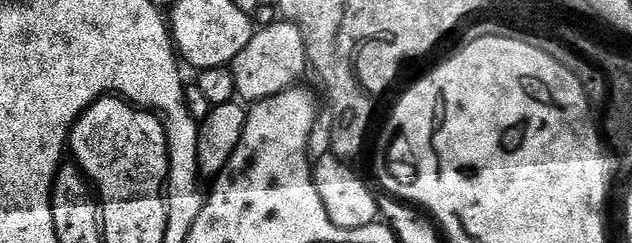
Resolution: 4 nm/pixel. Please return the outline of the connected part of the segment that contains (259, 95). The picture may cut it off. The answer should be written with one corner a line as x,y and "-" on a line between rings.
285,19
278,20
262,30
257,30
230,66
234,73
237,96
246,103
260,102
276,96
282,91
287,91
295,86
308,69
309,48
301,30
296,25

